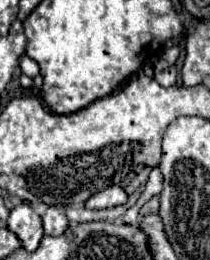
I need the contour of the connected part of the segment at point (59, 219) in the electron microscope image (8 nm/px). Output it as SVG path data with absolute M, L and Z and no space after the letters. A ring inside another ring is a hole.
M47 207L41 211L41 217L43 217L43 227L45 227L45 235L63 235L65 229L69 227L69 221L67 221L67 215L63 209L59 207Z

